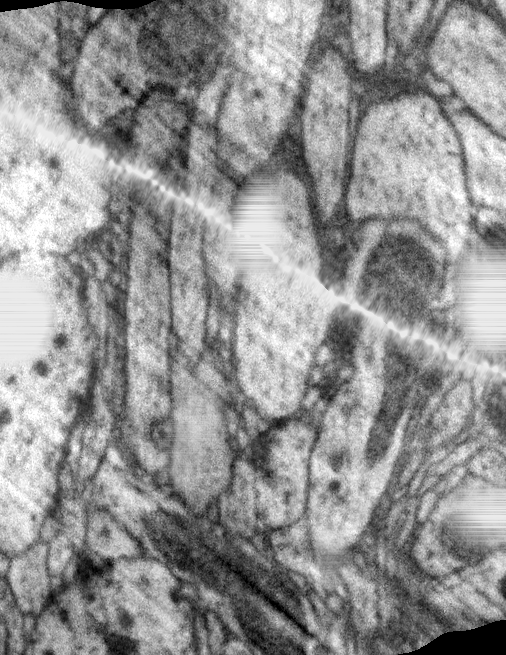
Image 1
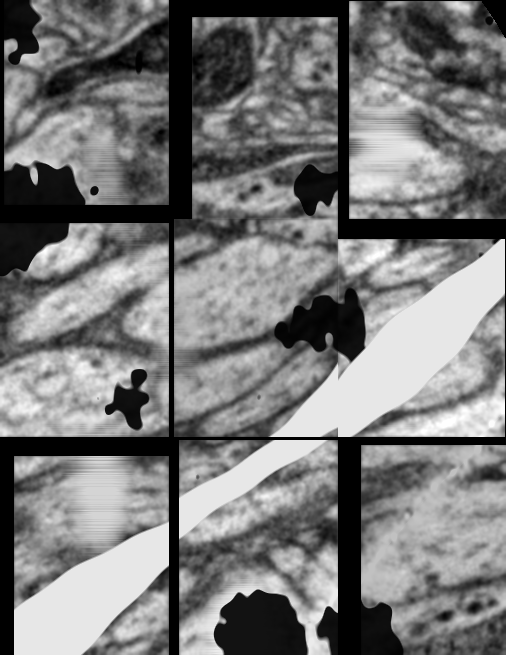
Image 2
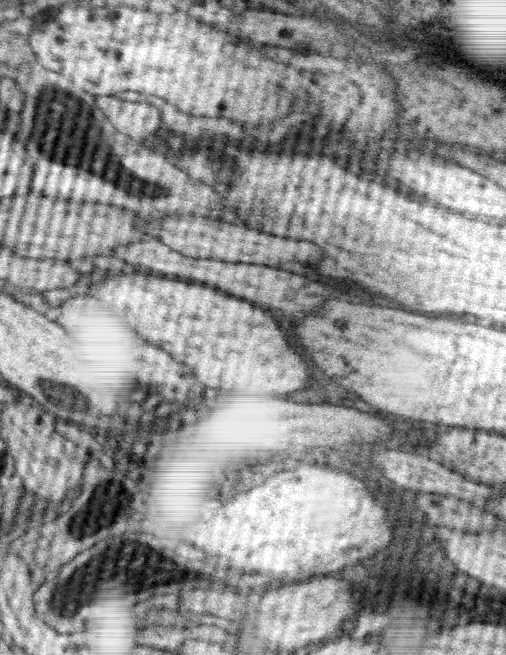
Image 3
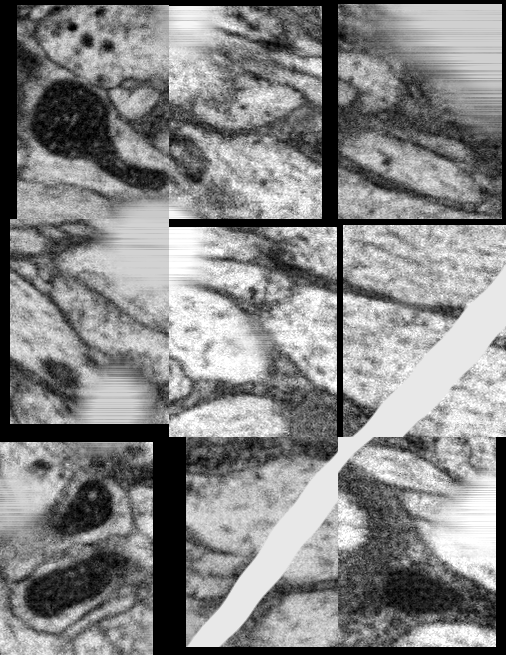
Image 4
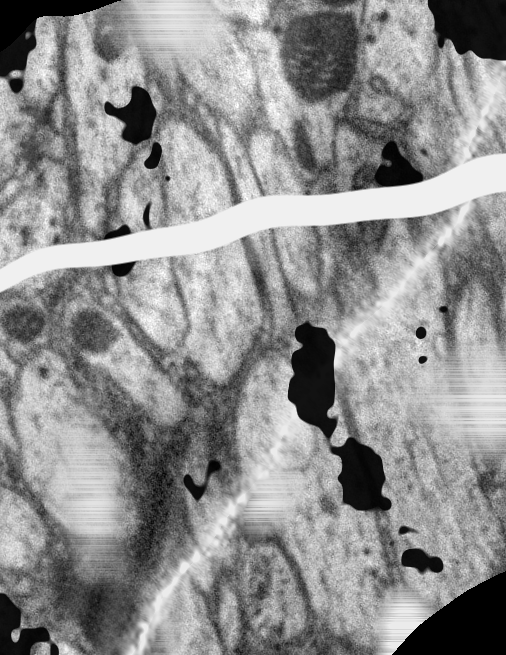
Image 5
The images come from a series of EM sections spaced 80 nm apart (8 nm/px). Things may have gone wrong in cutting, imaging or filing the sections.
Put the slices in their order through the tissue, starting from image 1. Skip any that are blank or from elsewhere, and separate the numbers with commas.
1, 2, 3, 4, 5

